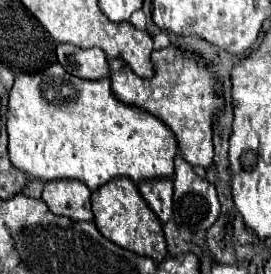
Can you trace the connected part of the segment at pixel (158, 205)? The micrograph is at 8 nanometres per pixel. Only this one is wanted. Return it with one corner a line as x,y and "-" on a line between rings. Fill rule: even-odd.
172,178
142,180
138,182
138,190
162,222
172,216

